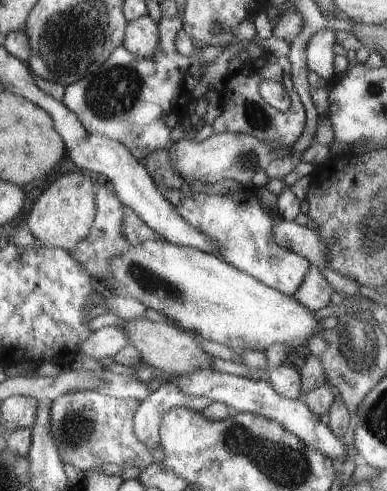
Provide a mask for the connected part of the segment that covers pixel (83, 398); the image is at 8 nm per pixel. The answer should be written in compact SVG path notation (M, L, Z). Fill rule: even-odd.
M89 390L66 393L51 402L51 433L57 441L61 461L85 473L100 469L106 464L114 464L122 470L133 466L143 470L154 463L161 462L164 453L160 444L158 450L149 450L133 434L133 416L137 413L137 408L142 402L136 399L117 399L98 391Z

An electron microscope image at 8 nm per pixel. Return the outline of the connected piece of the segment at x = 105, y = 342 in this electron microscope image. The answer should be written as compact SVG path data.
M105 326L85 340L81 353L95 360L113 358L128 345L130 341L123 327Z

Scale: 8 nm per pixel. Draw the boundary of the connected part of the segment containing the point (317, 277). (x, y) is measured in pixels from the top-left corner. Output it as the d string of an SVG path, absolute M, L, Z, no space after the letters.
M312 265L305 283L294 298L314 313L331 304L333 293L334 289L322 274L322 270Z

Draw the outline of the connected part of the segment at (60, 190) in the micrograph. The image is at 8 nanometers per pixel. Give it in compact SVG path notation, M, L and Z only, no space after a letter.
M83 171L61 176L39 195L31 214L27 216L26 230L35 236L38 244L73 252L94 227L99 185L97 177Z

